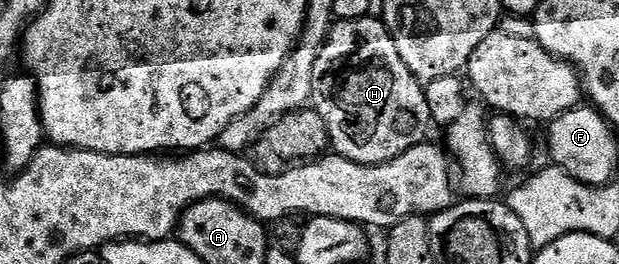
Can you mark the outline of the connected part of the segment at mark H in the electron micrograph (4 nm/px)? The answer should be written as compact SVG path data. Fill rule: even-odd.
M379 18L336 19L332 26L328 28L326 41L321 45L318 57L314 61L314 81L312 82L312 97L310 103L315 111L322 117L322 121L326 121L331 150L335 152L335 154L342 156L343 159L349 159L362 165L378 165L379 163L390 161L402 153L406 153L406 149L423 143L429 138L428 125L430 126L433 120L430 115L430 108L426 103L425 84L416 79L414 73L410 73L410 69L406 69L406 61L396 58L397 53L398 45L393 41L387 25ZM324 66L332 67L332 75L327 75L327 73L324 72Z

